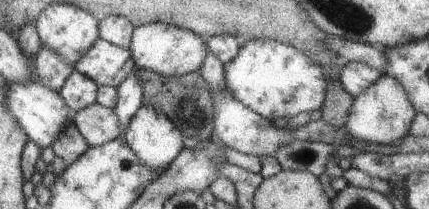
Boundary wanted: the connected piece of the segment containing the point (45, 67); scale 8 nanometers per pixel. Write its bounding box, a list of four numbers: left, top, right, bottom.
[35,46,74,91]

